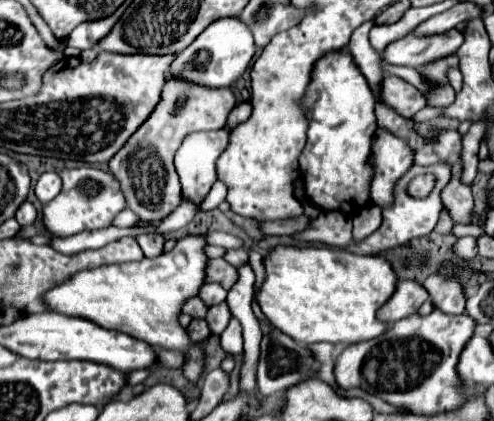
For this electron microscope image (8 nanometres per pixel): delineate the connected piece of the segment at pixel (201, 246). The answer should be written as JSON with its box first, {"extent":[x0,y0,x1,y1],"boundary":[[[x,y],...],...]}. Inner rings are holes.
{"extent":[45,236,209,386],"boundary":[[[185,236],[171,252],[165,252],[157,258],[143,258],[141,262],[111,264],[105,268],[77,272],[77,276],[71,276],[61,286],[49,290],[45,294],[45,302],[51,310],[61,314],[89,318],[99,326],[125,332],[151,346],[183,352],[183,376],[191,384],[199,386],[199,380],[205,372],[207,352],[203,346],[191,340],[187,328],[179,324],[179,316],[185,302],[195,298],[205,284],[205,272],[209,266],[205,246],[205,236]]]}

